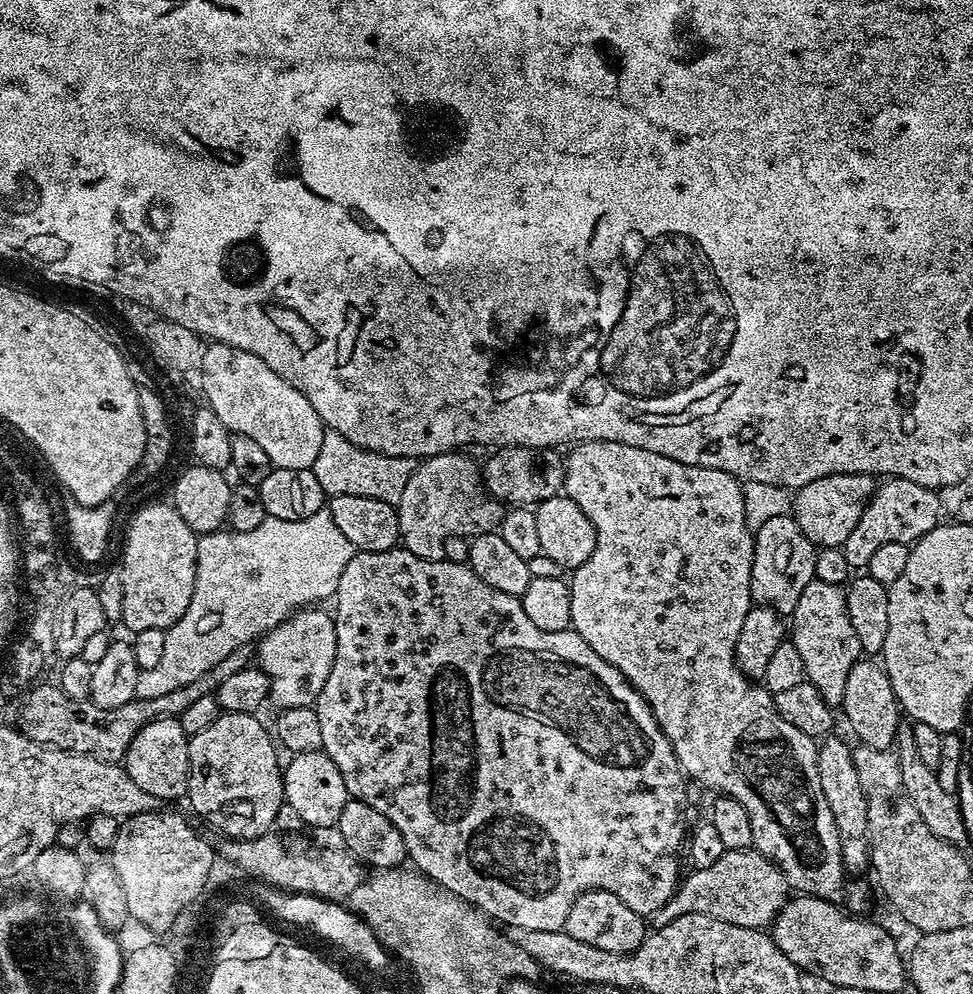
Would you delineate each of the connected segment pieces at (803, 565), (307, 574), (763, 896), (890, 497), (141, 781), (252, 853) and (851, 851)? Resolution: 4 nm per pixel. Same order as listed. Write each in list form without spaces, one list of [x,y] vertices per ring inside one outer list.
[[[791,515],[768,519],[763,526],[755,529],[752,541],[754,542],[754,562],[750,570],[750,590],[753,601],[756,604],[769,604],[781,616],[791,617],[794,606],[798,606],[798,598],[802,590],[806,590],[811,580],[816,579],[814,574],[816,545],[810,542],[810,538],[806,538],[806,534],[802,534],[802,530],[798,530],[798,522],[794,522]]]
[[[327,507],[319,508],[317,512],[310,514],[310,518],[302,518],[301,520],[266,518],[260,526],[245,533],[231,530],[203,533],[196,542],[196,581],[194,582],[194,594],[190,598],[190,606],[186,606],[186,614],[182,614],[182,618],[178,618],[178,622],[174,622],[174,626],[167,629],[166,647],[163,650],[161,660],[155,666],[145,668],[138,674],[136,699],[158,698],[161,694],[170,694],[170,690],[178,690],[178,686],[186,686],[190,682],[195,682],[201,674],[206,674],[206,670],[211,670],[217,662],[222,662],[222,658],[226,658],[226,654],[238,650],[238,646],[246,646],[259,641],[265,632],[269,632],[270,629],[280,624],[285,617],[292,615],[293,612],[305,606],[316,606],[324,602],[320,600],[331,601],[338,590],[338,578],[342,578],[342,570],[346,570],[346,562],[350,562],[353,554],[354,549],[350,546],[350,541],[338,531],[338,526],[334,526]]]
[[[753,847],[726,850],[722,858],[706,866],[706,870],[692,868],[689,873],[677,883],[676,893],[669,898],[666,906],[650,917],[652,928],[666,926],[666,922],[682,914],[706,914],[706,918],[718,918],[718,922],[730,922],[730,926],[764,930],[790,898],[788,880],[782,870]]]
[[[888,478],[877,487],[872,499],[862,510],[862,518],[858,518],[858,526],[850,530],[850,538],[842,545],[846,554],[846,562],[850,562],[853,570],[867,569],[870,558],[878,546],[886,546],[886,542],[902,542],[913,545],[926,533],[934,530],[941,523],[941,493],[934,488],[918,486],[918,482],[910,482],[899,478]]]
[[[163,716],[157,720],[146,722],[138,734],[134,734],[134,742],[126,750],[122,767],[130,779],[140,789],[154,794],[161,802],[187,797],[188,771],[190,758],[188,757],[188,742],[190,737],[182,730],[179,719],[175,716]]]
[[[276,834],[255,836],[252,840],[224,838],[219,841],[221,844],[220,848],[218,844],[218,852],[225,861],[235,865],[249,877],[272,884],[287,892],[320,896],[322,899],[337,902],[347,901],[366,875],[365,865],[343,847],[324,848],[321,852],[307,852],[304,848],[287,848],[279,838],[281,839]]]
[[[829,734],[819,741],[816,753],[818,754],[818,779],[822,781],[822,794],[826,794],[830,814],[834,814],[834,822],[840,831],[844,867],[852,874],[868,872],[870,849],[868,846],[867,808],[870,796],[866,791],[866,785],[858,778],[858,770],[854,766],[852,757],[853,749],[848,748],[847,742],[839,740],[836,734]]]

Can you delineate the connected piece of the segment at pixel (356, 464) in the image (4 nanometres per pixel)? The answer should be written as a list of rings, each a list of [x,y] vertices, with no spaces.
[[[328,430],[322,438],[322,447],[318,449],[318,458],[312,463],[314,478],[318,478],[318,486],[329,497],[342,494],[354,494],[358,498],[378,498],[378,502],[400,504],[402,490],[406,490],[406,482],[410,482],[410,474],[414,467],[411,456],[387,456],[377,452],[368,452],[351,444],[342,434]]]

